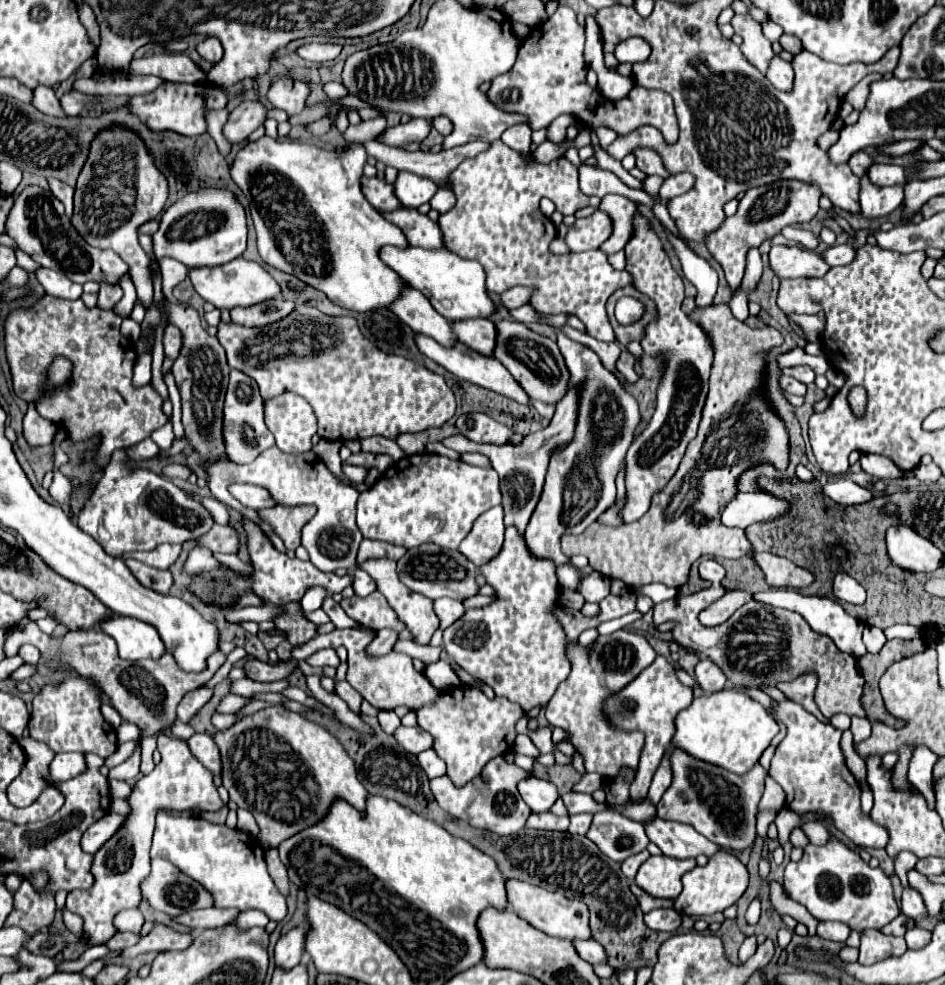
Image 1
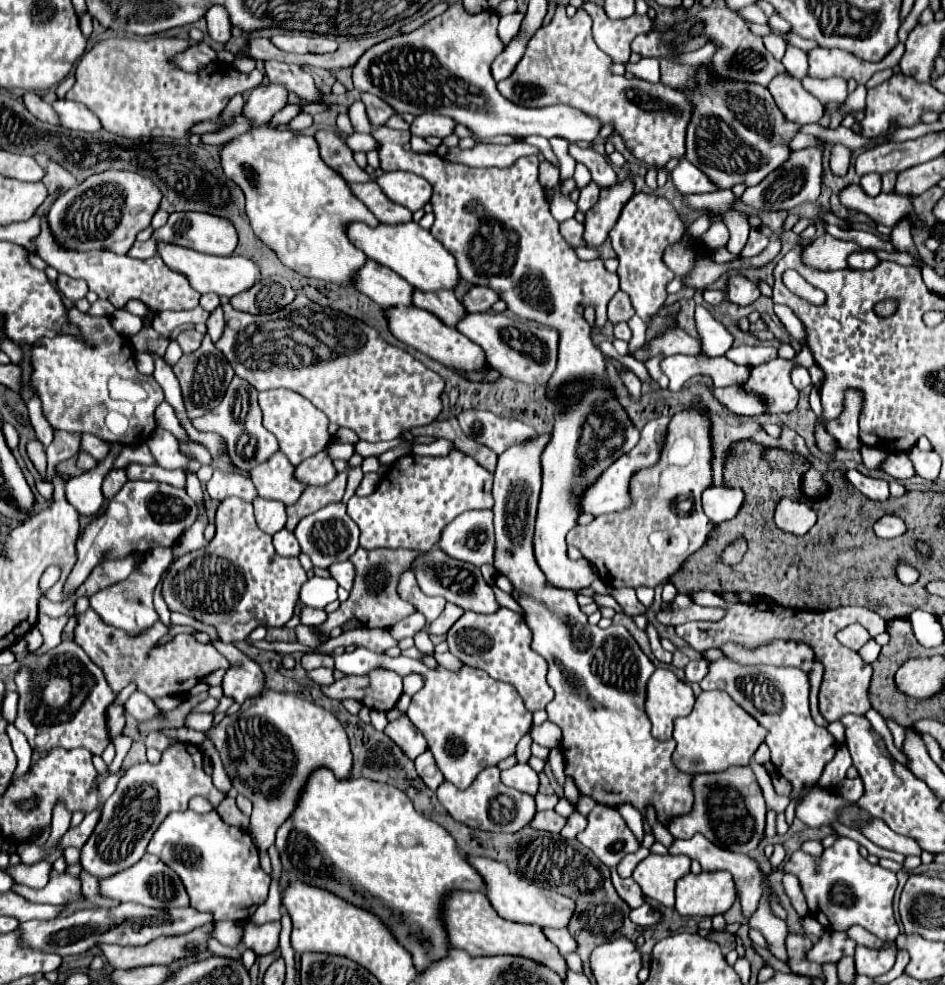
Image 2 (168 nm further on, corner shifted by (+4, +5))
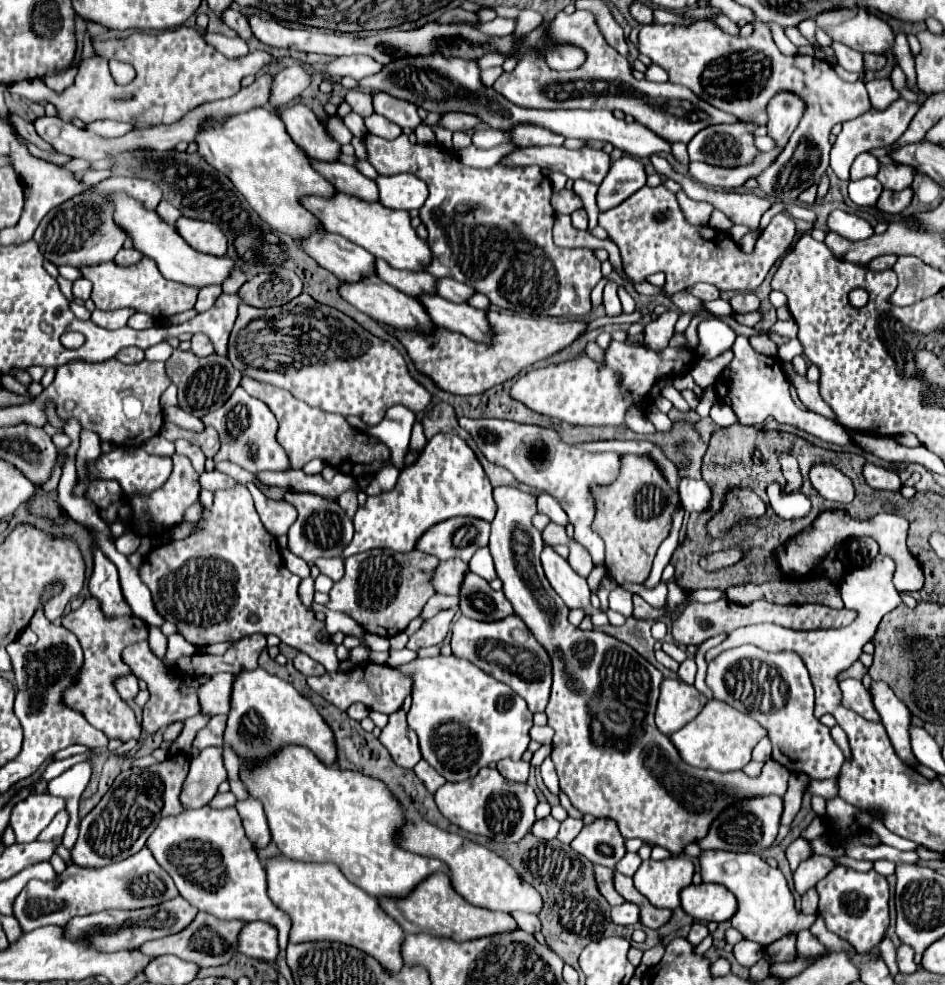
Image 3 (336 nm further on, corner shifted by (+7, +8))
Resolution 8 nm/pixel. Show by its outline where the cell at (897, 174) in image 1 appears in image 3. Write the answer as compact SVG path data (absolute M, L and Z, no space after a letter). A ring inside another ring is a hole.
M862 177L858 181L850 181L848 185L850 199L860 207L872 207L882 193L882 185L876 177Z

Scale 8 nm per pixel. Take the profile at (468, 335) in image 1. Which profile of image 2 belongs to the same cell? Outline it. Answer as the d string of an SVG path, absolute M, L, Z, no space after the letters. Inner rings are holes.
M413 290L413 304L429 310L451 328L455 328L455 324L465 316L465 308L451 290L439 290L437 294L421 294L421 290Z

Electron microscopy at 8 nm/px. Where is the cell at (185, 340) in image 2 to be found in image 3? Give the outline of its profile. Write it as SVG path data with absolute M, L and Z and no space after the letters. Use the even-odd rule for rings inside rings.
M202 333L192 335L190 343L192 343L192 347L190 347L190 349L192 349L192 353L194 353L194 355L198 355L198 357L206 357L206 355L214 353L214 347L212 347L210 339L208 339L206 335L202 335Z

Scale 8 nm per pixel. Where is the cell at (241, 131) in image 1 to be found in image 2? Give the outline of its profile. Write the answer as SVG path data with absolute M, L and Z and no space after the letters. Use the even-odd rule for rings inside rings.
M261 84L249 94L249 98L243 106L245 118L255 120L257 124L265 124L279 110L283 110L287 106L287 98L289 98L289 90L285 90L285 86L281 86L281 84Z

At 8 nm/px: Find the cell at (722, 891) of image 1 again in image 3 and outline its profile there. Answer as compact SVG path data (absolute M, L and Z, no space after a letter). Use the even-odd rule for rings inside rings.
M700 883L688 885L680 891L682 909L700 921L726 921L736 911L734 895L720 883Z

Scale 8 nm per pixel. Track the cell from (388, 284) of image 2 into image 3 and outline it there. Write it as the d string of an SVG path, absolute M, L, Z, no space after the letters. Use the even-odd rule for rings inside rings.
M312 235L306 243L302 243L302 247L320 263L320 267L334 273L340 283L356 283L376 275L374 255L340 235Z

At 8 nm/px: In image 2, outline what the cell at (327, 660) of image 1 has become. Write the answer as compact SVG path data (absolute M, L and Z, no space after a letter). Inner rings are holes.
M303 654L301 658L301 666L305 670L315 670L315 668L333 668L333 658L331 656L323 656L323 654Z

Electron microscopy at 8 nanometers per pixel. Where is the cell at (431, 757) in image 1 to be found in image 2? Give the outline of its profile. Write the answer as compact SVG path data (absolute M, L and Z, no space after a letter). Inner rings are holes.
M429 750L423 752L421 756L417 756L415 768L417 768L417 774L423 778L423 782L425 782L431 790L437 790L439 784L445 780L443 774L441 774L441 770L439 770L437 764L435 764L433 754L429 754Z

